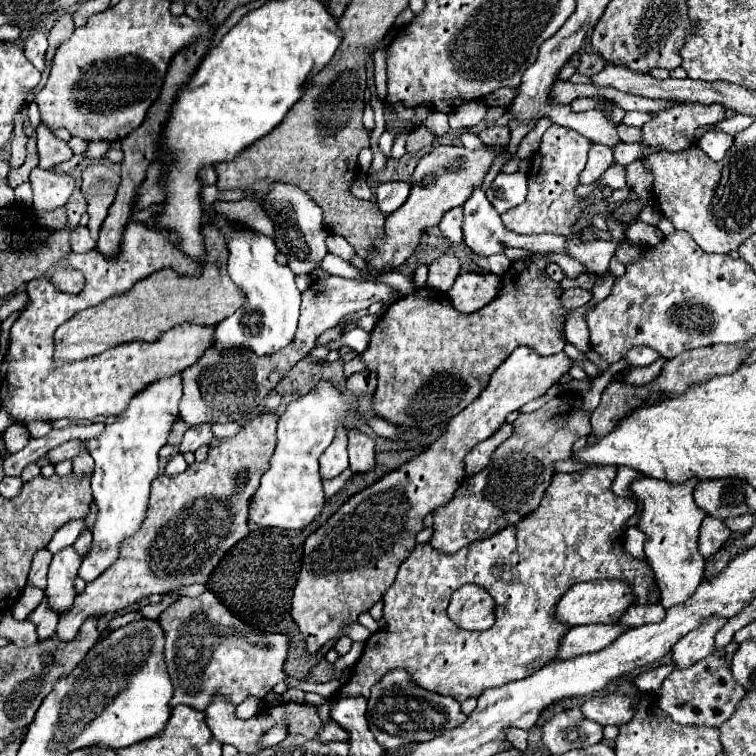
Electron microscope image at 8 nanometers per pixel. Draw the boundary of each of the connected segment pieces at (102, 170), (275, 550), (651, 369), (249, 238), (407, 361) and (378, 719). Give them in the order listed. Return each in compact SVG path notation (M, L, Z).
M90 164L82 172L82 194L88 202L88 230L94 240L98 240L98 230L114 202L120 184L120 174L104 164Z
M400 450L400 452L382 452L376 454L376 466L368 472L368 474L356 474L352 476L346 486L332 496L330 500L326 500L326 506L320 514L320 518L316 518L310 526L306 526L304 530L276 530L276 528L258 528L254 532L250 532L246 538L242 538L234 548L230 548L226 552L226 556L220 560L220 564L214 568L214 572L210 574L206 588L220 598L220 602L240 620L244 620L246 624L266 630L266 632L282 632L286 636L290 636L290 652L284 664L284 672L288 676L294 676L298 680L306 680L310 670L320 662L318 656L308 656L306 652L306 640L300 634L296 622L290 616L290 598L292 598L292 590L296 584L296 578L300 574L300 564L302 564L302 546L304 540L316 530L320 528L350 496L354 496L356 492L364 490L366 486L374 484L378 478L382 478L386 472L396 470L398 466L406 464L410 458L414 456L414 450Z
M658 358L658 362L652 362L646 368L630 368L630 372L624 376L624 382L636 384L636 386L648 384L648 382L652 382L656 378L656 374L660 374L664 364L666 364L666 358Z
M214 214L212 224L220 230L228 244L228 274L240 288L246 298L246 304L236 310L232 316L222 320L216 328L214 346L218 350L226 350L232 346L252 348L252 352L266 356L284 346L288 346L294 338L298 316L300 316L300 290L294 284L294 272L288 266L276 262L276 244L270 236L264 236L256 230L248 230L244 226L234 224L234 220Z
M544 258L512 262L512 270L508 270L508 274L502 276L504 288L500 298L496 298L492 306L486 306L476 314L456 312L446 292L432 288L420 288L418 292L390 304L386 314L378 318L368 348L360 354L366 362L366 368L378 374L378 386L374 392L374 406L378 410L378 416L404 428L426 430L436 424L446 424L480 396L492 372L518 346L528 346L542 356L562 352L564 340L560 338L560 328L568 312L560 304L560 296L564 290L558 286L558 282L552 282L544 272L548 262L550 260Z
M404 672L386 674L384 682L372 688L366 718L370 730L374 732L378 744L384 750L402 746L412 740L416 742L432 740L444 734L446 730L452 730L462 722L466 722L466 714L460 710L460 704L454 698L444 698L440 694L428 694L428 690L414 688L412 682L408 682L408 674Z

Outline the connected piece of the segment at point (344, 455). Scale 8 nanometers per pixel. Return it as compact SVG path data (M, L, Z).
M338 434L338 438L324 450L320 456L320 474L322 478L336 478L348 468L348 438L344 434Z

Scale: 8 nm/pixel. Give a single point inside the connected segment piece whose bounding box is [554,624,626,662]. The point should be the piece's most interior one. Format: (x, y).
(579, 640)

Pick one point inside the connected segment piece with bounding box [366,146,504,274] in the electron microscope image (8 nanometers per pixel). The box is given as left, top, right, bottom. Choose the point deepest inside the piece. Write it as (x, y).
(437, 182)

